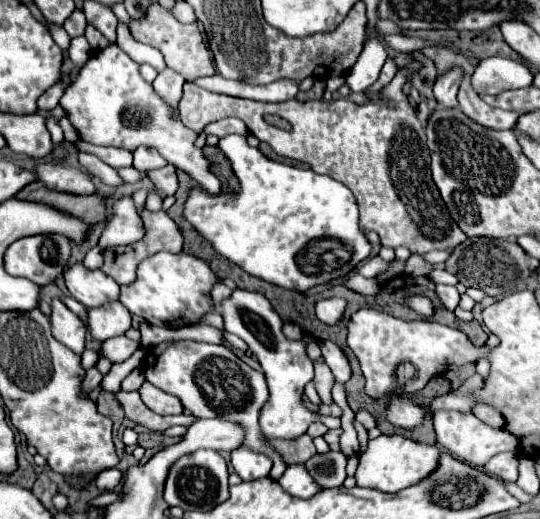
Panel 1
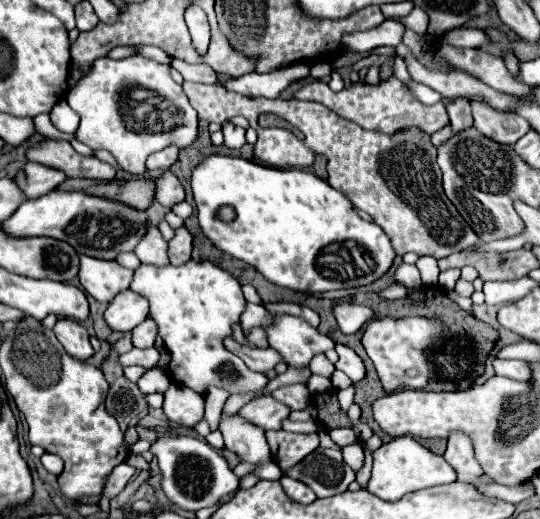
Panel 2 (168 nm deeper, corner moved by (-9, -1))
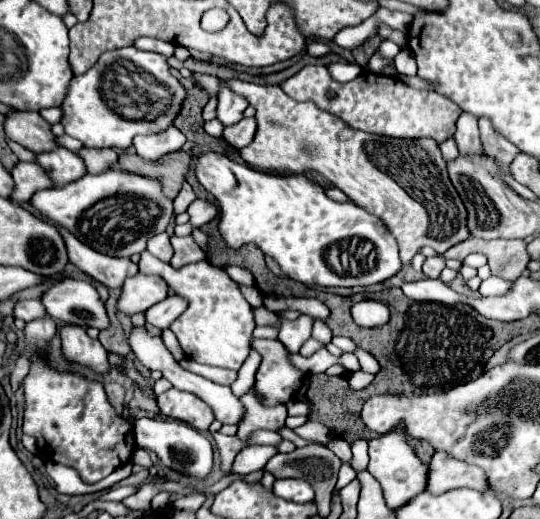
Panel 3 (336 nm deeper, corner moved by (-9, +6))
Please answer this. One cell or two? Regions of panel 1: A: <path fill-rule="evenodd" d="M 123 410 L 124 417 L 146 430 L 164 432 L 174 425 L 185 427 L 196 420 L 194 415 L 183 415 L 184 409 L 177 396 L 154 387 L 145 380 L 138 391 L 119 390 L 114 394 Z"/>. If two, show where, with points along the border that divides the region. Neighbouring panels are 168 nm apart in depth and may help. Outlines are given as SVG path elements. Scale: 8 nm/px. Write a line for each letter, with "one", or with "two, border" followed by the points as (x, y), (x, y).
A: two, border (138, 391), (142, 401), (155, 412), (162, 415), (181, 414)

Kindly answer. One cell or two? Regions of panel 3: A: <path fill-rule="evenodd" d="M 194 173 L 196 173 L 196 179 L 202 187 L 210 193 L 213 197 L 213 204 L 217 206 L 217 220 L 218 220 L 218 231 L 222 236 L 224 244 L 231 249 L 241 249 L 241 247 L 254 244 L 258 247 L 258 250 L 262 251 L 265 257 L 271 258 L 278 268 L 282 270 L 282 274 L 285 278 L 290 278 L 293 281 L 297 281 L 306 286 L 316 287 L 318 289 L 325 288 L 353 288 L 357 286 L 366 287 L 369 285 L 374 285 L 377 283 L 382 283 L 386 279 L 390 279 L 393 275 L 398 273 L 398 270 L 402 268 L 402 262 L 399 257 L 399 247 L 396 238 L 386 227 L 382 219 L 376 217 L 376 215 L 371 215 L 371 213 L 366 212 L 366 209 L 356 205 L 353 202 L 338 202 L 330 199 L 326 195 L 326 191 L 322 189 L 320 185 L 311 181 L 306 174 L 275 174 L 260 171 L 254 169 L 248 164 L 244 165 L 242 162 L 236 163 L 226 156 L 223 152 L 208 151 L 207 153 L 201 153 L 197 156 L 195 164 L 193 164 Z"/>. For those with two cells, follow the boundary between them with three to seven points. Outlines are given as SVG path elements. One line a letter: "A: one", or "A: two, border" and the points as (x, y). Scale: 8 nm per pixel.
A: one

